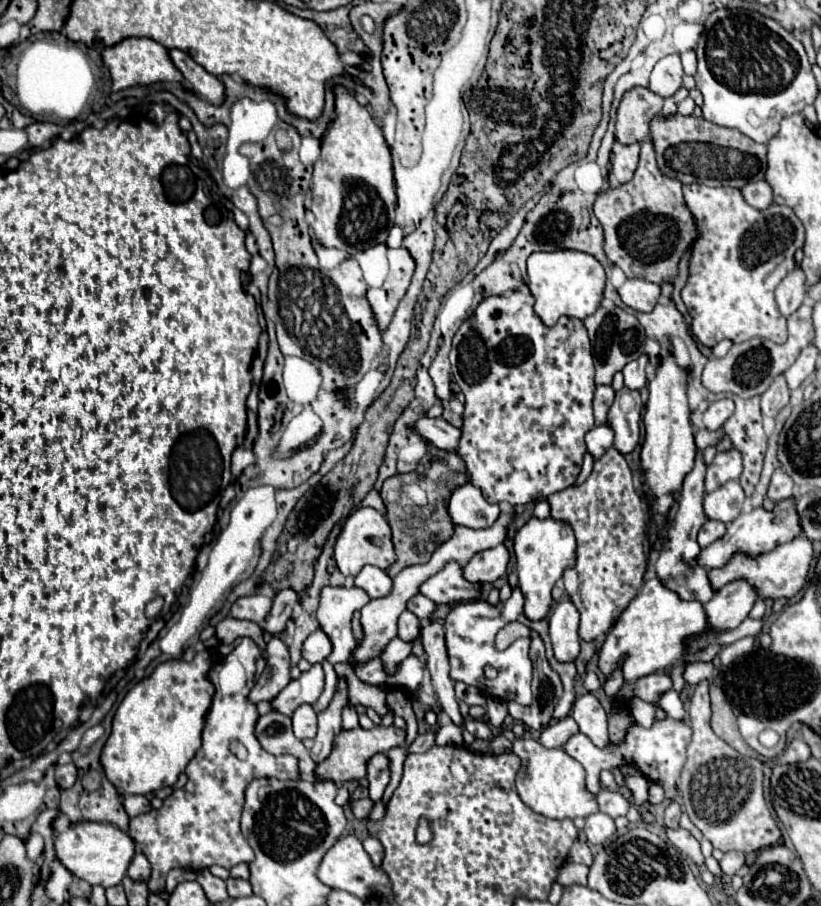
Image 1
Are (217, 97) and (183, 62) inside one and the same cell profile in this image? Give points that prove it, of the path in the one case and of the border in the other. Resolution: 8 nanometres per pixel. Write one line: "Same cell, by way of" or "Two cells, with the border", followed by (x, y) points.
Same cell, by way of (196, 84)

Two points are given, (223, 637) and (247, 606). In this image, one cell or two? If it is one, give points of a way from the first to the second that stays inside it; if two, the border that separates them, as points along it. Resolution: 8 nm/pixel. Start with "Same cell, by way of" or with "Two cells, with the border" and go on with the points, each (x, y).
Two cells, with the border (229, 616), (234, 617), (234, 619), (253, 621), (254, 623), (260, 625), (261, 628), (263, 628)

